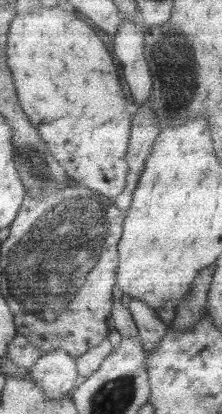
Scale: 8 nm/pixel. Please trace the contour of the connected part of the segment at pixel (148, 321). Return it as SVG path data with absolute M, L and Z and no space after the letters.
M131 298L127 307L138 331L137 337L143 346L143 352L147 355L157 347L167 325L159 320L155 310L143 303L143 300Z

